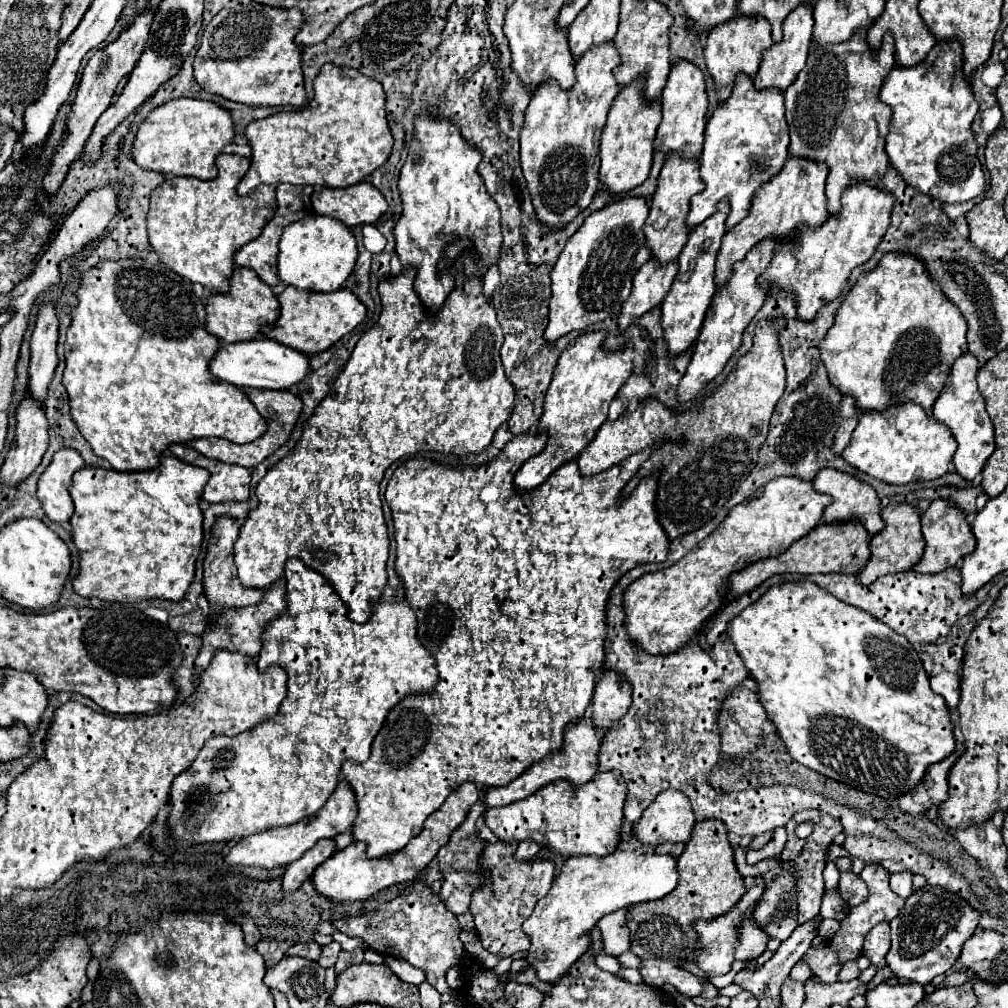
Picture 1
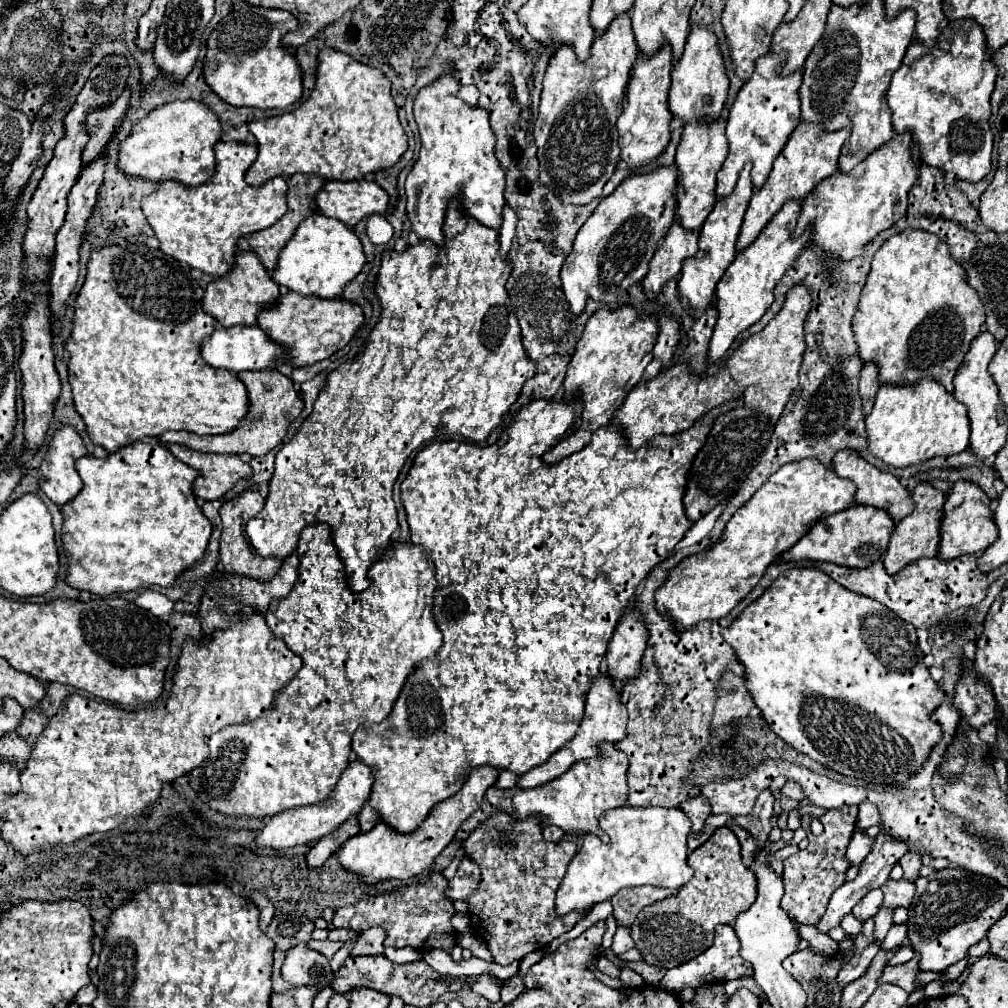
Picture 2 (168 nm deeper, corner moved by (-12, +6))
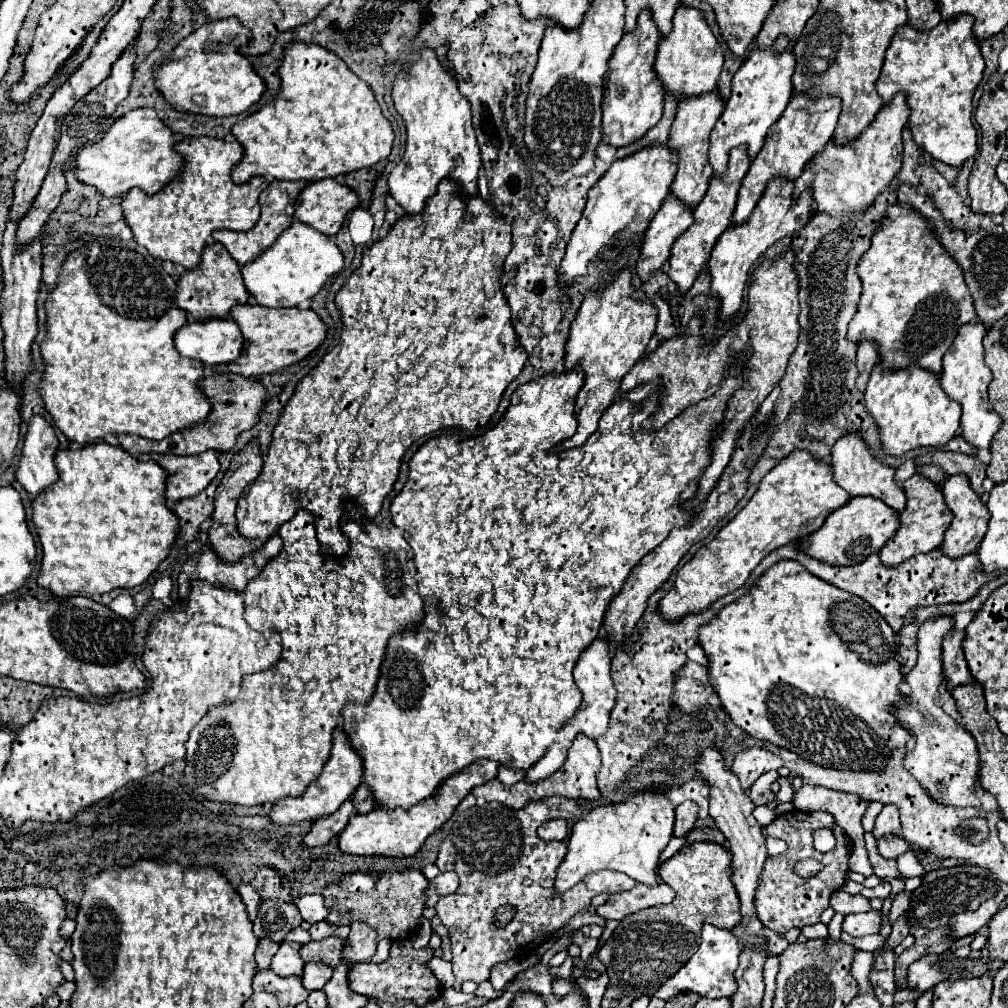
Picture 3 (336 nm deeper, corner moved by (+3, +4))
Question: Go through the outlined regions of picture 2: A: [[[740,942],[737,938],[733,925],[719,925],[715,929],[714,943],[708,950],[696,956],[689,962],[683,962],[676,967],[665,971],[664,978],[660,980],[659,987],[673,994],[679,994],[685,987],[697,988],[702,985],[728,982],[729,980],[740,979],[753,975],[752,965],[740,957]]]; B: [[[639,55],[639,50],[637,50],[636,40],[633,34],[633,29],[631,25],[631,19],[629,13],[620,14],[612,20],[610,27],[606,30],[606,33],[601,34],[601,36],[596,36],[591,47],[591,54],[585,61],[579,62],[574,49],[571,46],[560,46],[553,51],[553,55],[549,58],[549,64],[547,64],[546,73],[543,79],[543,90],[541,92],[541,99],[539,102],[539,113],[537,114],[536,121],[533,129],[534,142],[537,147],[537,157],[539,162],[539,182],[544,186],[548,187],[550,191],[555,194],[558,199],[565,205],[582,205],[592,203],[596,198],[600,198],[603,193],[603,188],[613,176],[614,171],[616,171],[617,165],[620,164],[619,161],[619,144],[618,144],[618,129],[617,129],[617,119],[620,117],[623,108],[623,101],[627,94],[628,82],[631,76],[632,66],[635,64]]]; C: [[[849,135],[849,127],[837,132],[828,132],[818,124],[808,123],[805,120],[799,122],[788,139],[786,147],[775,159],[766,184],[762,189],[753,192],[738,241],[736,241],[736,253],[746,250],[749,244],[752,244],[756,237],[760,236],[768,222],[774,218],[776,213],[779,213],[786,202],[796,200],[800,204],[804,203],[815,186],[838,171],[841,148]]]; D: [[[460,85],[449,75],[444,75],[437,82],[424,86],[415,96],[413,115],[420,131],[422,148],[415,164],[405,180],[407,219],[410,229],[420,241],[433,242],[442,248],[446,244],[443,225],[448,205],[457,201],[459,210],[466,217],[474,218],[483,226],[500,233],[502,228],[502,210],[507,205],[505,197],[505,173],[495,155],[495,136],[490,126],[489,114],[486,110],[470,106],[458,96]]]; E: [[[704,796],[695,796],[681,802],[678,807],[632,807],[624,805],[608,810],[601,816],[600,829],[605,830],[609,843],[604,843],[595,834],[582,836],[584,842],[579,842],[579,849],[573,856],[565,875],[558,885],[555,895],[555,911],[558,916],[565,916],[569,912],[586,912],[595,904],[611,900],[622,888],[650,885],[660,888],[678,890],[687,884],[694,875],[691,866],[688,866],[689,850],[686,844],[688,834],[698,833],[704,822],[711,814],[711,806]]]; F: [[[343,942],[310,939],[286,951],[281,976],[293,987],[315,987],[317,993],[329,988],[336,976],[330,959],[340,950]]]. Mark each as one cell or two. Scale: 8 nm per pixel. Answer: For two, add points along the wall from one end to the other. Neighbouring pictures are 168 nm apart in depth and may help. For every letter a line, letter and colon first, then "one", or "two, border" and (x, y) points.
A: one
B: one
C: one
D: one
E: two, border (676, 807), (688, 818), (691, 830)
F: two, border (307, 943), (309, 947), (319, 951), (329, 959)

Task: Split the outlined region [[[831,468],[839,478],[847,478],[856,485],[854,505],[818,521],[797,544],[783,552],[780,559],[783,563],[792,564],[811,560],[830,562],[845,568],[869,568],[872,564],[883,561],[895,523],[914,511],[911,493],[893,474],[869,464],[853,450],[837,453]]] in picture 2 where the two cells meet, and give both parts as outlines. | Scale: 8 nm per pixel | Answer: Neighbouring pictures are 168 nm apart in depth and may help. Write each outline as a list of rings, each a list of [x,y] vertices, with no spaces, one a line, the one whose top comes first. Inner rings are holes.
[[[841,450],[833,458],[831,468],[834,469],[839,478],[847,478],[856,485],[855,503],[884,510],[895,523],[900,522],[914,511],[911,493],[906,489],[905,484],[900,483],[893,474],[879,470],[873,464],[869,464],[864,458],[857,455],[857,452]]]
[[[854,503],[850,508],[818,521],[797,544],[783,552],[780,559],[783,563],[792,564],[811,560],[812,562],[830,562],[845,568],[869,568],[872,564],[883,561],[894,528],[895,522],[886,511],[874,506]]]

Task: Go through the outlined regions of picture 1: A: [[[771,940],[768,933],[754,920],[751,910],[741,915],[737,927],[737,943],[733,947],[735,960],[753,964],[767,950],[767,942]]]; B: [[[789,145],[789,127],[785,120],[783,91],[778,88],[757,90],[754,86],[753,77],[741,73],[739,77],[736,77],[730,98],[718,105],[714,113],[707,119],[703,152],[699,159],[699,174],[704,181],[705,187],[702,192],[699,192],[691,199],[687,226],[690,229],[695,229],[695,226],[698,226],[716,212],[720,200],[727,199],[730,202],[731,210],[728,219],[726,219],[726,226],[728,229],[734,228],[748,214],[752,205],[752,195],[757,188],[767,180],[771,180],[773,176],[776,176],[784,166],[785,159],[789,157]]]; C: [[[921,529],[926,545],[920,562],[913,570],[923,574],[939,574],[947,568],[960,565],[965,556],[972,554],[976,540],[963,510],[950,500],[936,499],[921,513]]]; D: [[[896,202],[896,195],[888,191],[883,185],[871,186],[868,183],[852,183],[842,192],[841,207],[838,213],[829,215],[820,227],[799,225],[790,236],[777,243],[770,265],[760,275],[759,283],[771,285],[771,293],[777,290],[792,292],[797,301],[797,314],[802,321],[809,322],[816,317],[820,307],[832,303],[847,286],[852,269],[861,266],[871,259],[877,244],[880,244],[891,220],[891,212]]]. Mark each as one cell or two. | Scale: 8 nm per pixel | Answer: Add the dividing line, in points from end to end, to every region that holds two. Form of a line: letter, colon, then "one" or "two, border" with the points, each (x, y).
A: one
B: one
C: one
D: one

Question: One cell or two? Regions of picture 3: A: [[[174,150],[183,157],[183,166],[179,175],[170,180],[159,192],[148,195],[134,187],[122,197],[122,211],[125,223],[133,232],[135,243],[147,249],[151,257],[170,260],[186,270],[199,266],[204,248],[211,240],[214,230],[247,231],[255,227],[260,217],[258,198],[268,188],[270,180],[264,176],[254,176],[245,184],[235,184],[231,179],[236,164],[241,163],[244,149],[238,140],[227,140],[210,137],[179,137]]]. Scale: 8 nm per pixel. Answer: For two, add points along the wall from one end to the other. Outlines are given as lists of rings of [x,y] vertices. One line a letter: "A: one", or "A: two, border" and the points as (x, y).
A: one

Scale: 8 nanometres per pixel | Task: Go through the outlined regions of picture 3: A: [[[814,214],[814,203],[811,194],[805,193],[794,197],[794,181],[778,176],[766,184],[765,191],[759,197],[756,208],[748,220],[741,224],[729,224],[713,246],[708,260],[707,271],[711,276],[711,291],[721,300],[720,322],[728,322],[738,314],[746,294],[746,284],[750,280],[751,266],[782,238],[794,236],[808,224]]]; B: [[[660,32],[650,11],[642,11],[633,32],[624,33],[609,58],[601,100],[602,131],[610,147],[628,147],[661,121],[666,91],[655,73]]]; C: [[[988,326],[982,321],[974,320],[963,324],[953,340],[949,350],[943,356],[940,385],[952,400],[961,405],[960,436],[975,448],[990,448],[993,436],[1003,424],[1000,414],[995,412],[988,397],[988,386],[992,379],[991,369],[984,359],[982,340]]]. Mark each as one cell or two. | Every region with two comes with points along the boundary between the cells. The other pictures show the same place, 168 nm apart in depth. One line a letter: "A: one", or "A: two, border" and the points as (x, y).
A: one
B: one
C: one

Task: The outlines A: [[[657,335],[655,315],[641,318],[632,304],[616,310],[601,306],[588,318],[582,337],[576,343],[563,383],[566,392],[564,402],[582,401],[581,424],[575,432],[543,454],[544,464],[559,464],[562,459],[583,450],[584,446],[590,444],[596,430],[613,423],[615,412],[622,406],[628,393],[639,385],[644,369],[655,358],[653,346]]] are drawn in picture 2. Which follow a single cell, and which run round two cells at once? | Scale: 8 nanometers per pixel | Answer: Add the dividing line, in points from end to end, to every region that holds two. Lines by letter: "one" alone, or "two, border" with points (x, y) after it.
A: one

